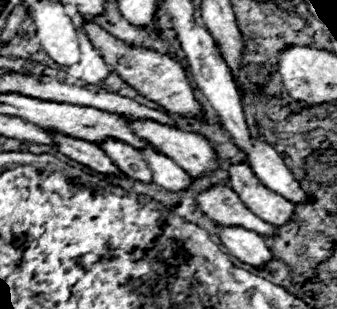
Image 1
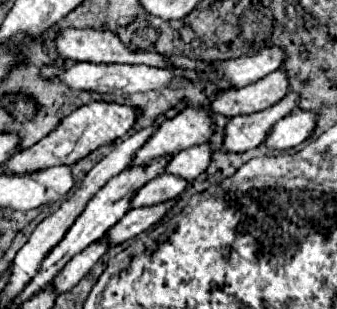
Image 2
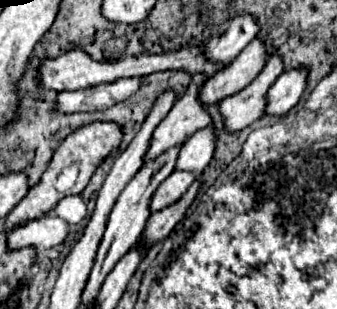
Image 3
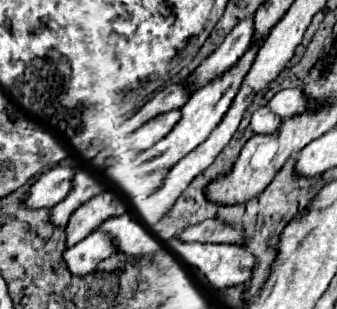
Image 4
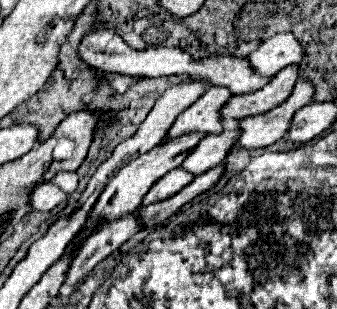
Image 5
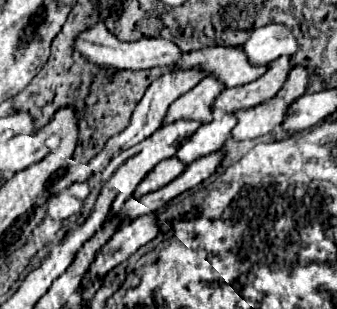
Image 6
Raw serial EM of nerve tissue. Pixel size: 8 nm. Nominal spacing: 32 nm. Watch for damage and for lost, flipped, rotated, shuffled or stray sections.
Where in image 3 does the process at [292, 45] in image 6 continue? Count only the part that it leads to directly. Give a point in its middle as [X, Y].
[244, 29]

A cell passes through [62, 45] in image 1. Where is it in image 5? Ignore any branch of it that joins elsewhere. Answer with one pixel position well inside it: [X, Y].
[47, 198]

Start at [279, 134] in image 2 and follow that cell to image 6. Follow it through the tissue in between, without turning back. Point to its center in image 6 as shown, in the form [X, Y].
[313, 108]

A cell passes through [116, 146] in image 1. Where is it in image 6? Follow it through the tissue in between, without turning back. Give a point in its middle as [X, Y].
[168, 172]

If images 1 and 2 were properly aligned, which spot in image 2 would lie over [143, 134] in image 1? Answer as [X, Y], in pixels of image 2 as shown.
[138, 167]

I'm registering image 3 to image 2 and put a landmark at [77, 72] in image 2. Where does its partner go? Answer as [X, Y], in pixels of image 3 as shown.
[58, 101]

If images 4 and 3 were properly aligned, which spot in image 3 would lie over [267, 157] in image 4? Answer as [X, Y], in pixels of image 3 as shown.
[63, 176]

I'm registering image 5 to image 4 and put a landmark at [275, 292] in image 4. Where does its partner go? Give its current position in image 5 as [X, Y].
[54, 19]

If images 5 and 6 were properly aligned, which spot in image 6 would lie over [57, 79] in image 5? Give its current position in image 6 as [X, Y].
[47, 71]

